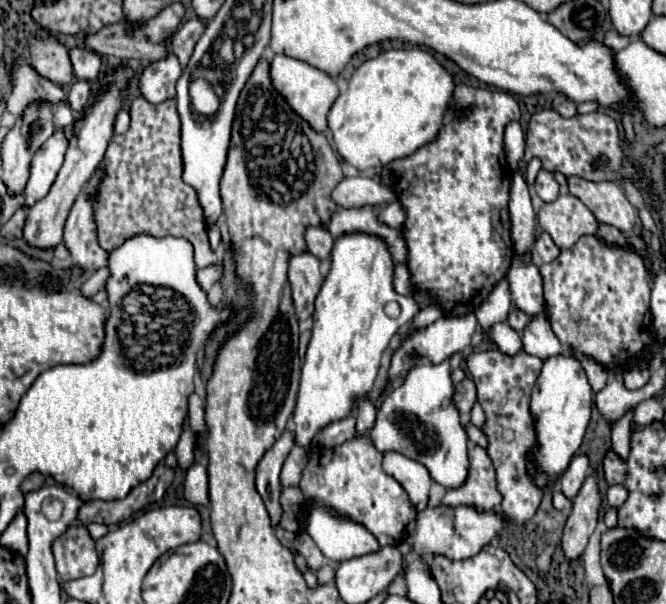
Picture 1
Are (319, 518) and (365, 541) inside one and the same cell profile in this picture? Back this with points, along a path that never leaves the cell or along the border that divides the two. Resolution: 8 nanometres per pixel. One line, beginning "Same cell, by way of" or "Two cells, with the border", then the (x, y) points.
Same cell, by way of (344, 541)

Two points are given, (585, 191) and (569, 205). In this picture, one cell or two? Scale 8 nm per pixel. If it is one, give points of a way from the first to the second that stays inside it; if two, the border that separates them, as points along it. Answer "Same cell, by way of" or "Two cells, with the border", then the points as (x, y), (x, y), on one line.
Two cells, with the border (567, 192), (571, 196), (579, 198), (593, 212), (595, 218), (600, 223)

